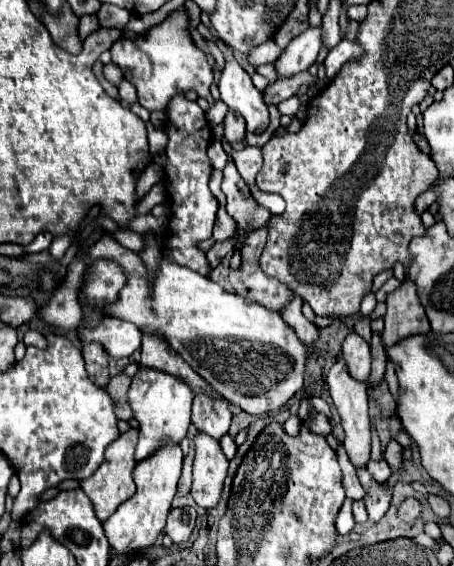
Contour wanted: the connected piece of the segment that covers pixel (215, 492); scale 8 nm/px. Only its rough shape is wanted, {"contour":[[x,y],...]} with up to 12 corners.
{"contour":[[199,431],[191,497],[217,507],[229,461],[213,437]]}

